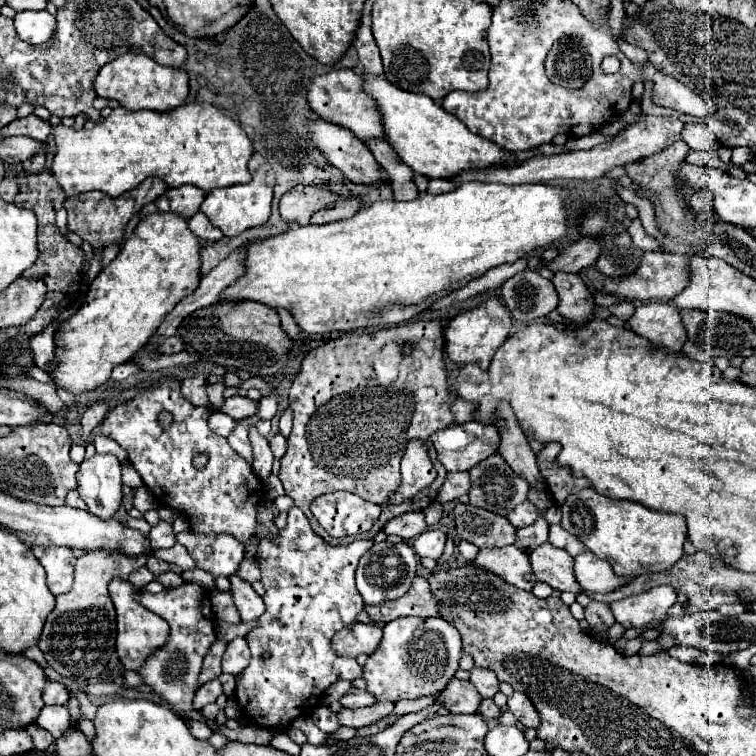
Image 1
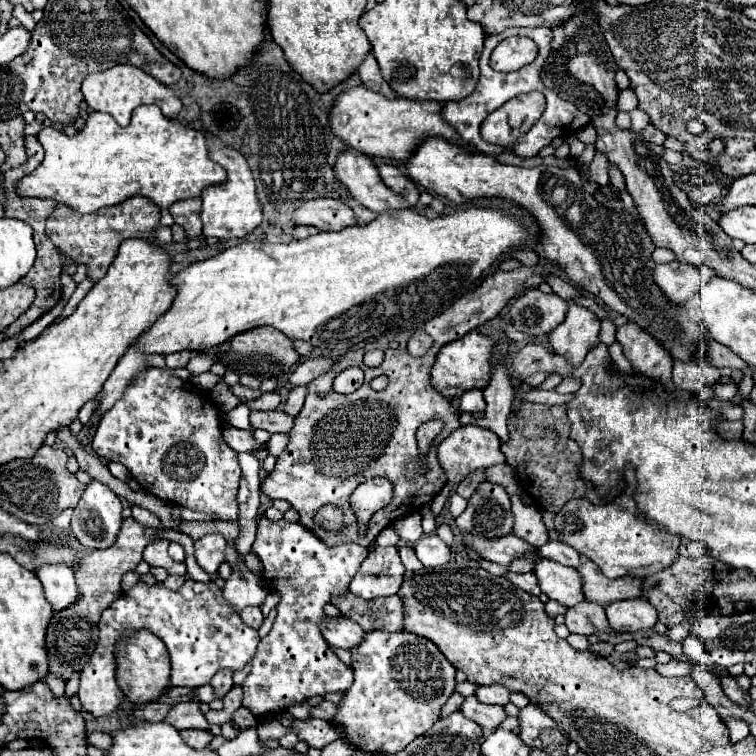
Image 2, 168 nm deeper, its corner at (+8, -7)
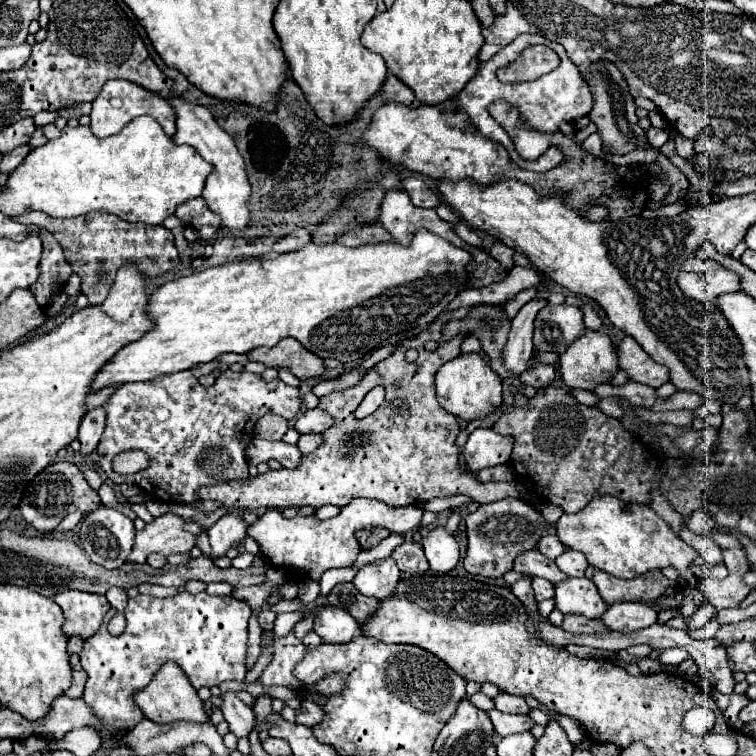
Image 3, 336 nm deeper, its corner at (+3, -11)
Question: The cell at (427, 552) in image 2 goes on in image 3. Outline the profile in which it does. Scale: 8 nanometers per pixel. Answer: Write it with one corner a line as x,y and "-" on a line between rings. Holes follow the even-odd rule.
439,526
437,530
431,530
423,538
423,550
431,564
431,570
435,572
449,572
459,562
459,544
453,534
447,532
447,528

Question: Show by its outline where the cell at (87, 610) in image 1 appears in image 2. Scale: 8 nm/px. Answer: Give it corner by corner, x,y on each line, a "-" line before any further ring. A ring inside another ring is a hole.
130,516
122,522
118,538
110,548
90,550
88,554
84,554
78,560
78,568
76,568
74,576
76,576
78,592
82,592
82,594
68,608
54,612
54,616
48,624
48,630
46,630
46,650
48,650
48,658
50,658
50,666
48,666
50,674
70,680
72,674
82,672
88,656
94,652
98,638
100,638
100,628
98,628
100,614
120,596
122,574
136,568
136,564
142,560
142,550
150,542
154,542
154,538
158,538
156,528
146,528

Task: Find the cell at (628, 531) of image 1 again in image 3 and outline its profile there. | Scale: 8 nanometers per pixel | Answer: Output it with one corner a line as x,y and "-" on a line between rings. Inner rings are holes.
595,496
583,510
575,514
563,514
555,524
559,540
585,554
587,562
617,578
635,578
649,570
661,570
665,566
679,568
679,584
687,588
691,584
691,562
695,560
695,548
687,546
675,532
659,518
649,506
623,502
615,496

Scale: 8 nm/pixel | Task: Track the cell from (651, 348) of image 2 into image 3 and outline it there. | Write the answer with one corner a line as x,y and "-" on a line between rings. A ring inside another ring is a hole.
625,336
619,344
619,366
625,370
627,378
651,388
659,388
669,382
669,370
663,364
657,364
641,346
631,338

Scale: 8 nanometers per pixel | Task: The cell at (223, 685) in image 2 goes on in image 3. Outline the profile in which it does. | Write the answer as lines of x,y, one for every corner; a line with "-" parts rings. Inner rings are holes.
227,692
227,694
221,694
223,698
223,714
225,714
225,720
229,722
229,728
231,732
237,736
237,738
247,738
249,732
253,730
255,726
255,712
251,706
243,704
235,692

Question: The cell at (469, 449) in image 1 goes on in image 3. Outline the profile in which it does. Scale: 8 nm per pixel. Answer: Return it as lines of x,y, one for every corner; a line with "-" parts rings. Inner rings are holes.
477,428
467,444
463,446
463,456
469,472
479,472
481,468
505,464
513,450
513,438
501,436
493,428

